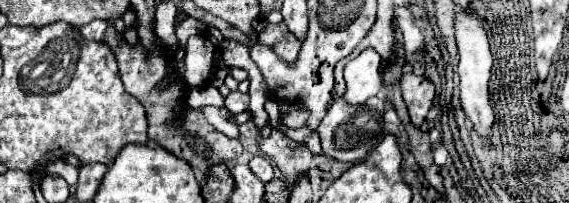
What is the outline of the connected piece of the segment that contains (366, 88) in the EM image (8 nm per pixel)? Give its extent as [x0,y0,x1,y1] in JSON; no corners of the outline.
[345,49,381,105]

